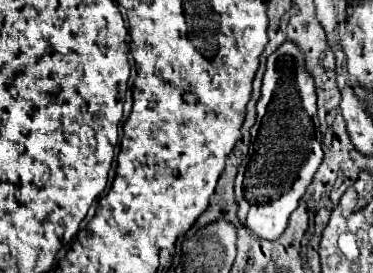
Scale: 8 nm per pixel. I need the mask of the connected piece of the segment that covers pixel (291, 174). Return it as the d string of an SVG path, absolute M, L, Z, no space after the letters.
M283 43L267 57L249 155L239 165L235 179L237 217L253 237L275 241L283 235L289 215L297 209L323 161L315 101L315 85L305 71L301 51L293 43Z

